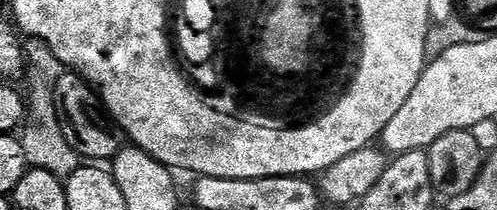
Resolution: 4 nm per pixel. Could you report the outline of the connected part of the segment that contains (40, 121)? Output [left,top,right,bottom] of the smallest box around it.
[20,37,82,179]

